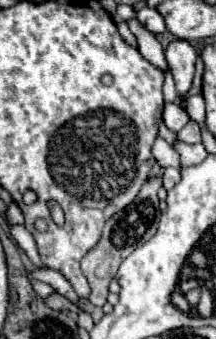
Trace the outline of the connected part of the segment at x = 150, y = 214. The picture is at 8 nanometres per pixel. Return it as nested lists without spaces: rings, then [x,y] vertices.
[[[154,178],[154,180],[148,180],[138,198],[122,212],[116,212],[104,226],[104,232],[102,232],[102,238],[98,242],[98,246],[94,246],[94,250],[90,250],[84,260],[82,260],[82,272],[84,276],[88,278],[90,282],[90,302],[96,304],[96,306],[104,306],[106,304],[106,298],[108,298],[108,284],[112,282],[112,278],[116,276],[118,272],[118,266],[122,264],[124,258],[128,258],[138,246],[142,246],[144,242],[148,242],[156,230],[158,230],[158,218],[160,218],[160,208],[158,208],[158,188],[162,186],[162,180],[160,178]]]

